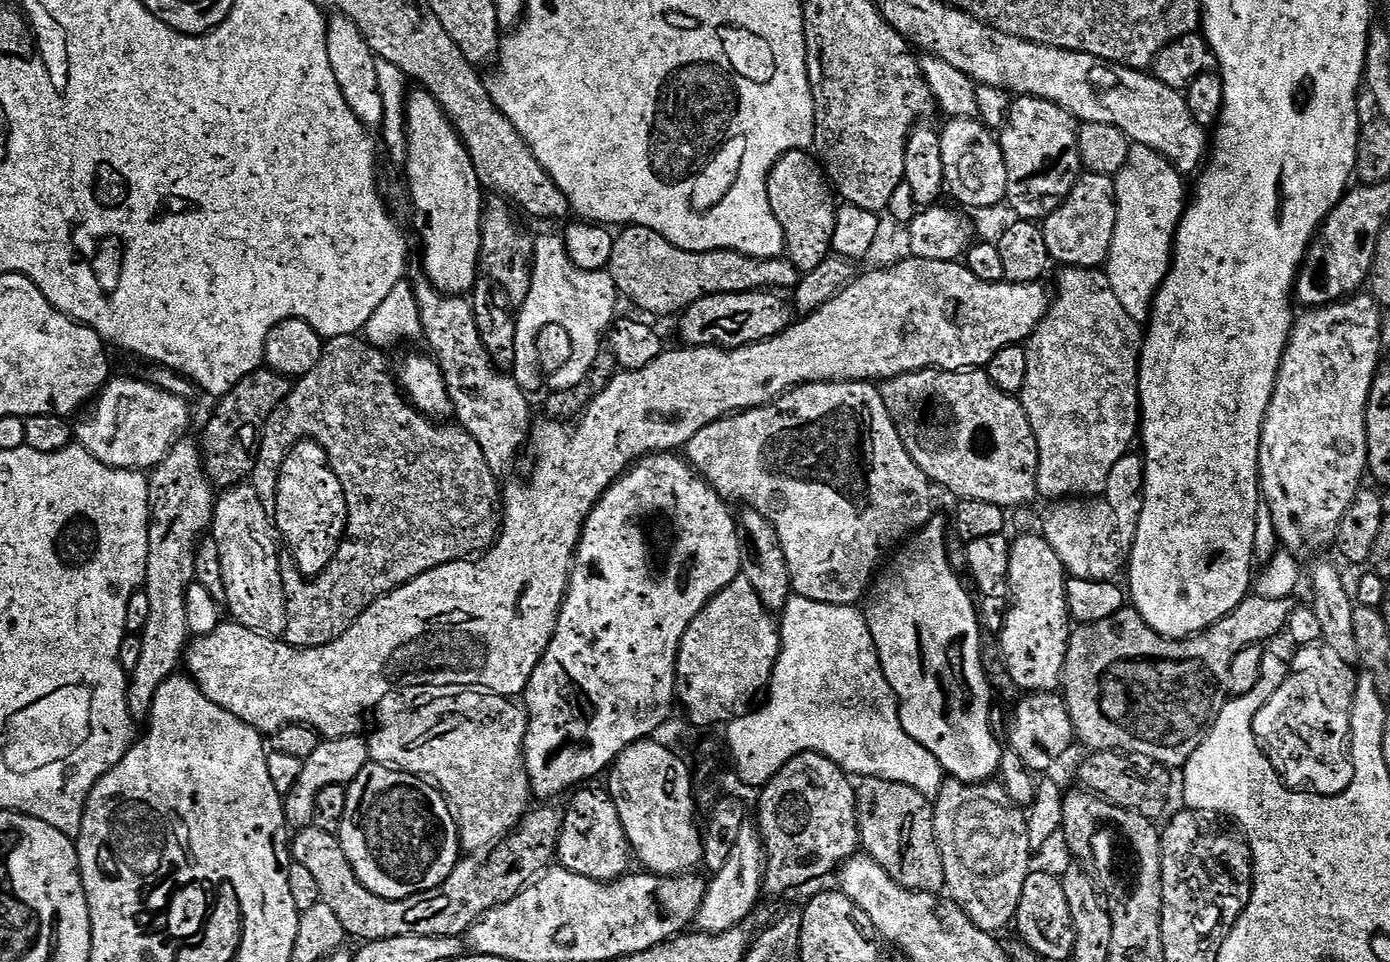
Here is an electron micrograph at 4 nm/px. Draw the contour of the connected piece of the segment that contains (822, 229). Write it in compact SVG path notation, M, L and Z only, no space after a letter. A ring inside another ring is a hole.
M805 149L788 151L768 175L767 198L782 226L786 258L801 274L820 266L831 251L838 207L835 191L821 163Z

